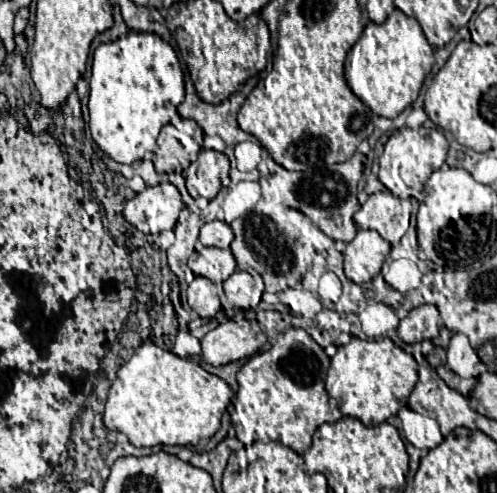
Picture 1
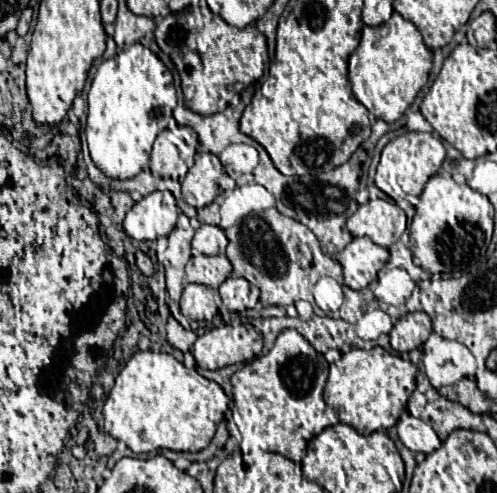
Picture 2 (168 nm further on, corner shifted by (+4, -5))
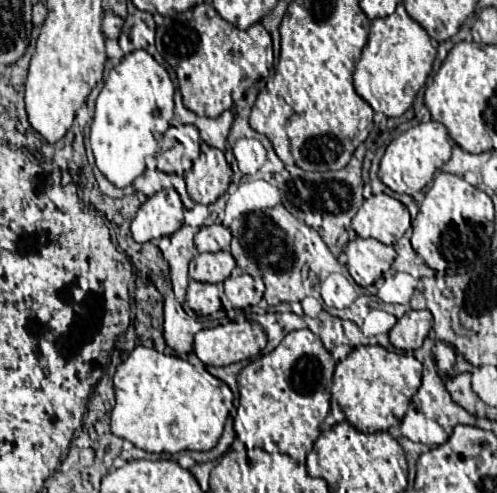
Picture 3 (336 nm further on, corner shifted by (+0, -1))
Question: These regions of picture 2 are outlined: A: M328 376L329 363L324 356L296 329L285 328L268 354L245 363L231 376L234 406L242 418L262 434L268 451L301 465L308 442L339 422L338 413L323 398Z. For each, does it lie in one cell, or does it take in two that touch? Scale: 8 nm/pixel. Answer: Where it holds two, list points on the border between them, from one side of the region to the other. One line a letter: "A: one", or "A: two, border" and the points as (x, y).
A: one

